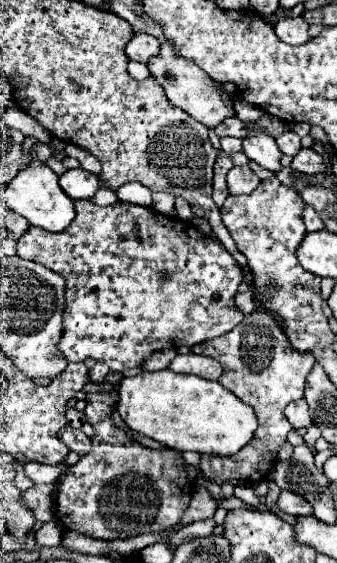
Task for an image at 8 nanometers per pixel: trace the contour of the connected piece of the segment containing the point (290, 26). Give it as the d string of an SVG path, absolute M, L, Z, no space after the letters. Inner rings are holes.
M302 16L286 18L286 20L276 22L274 24L274 32L282 42L292 44L292 46L300 46L310 38L308 36L308 22Z

